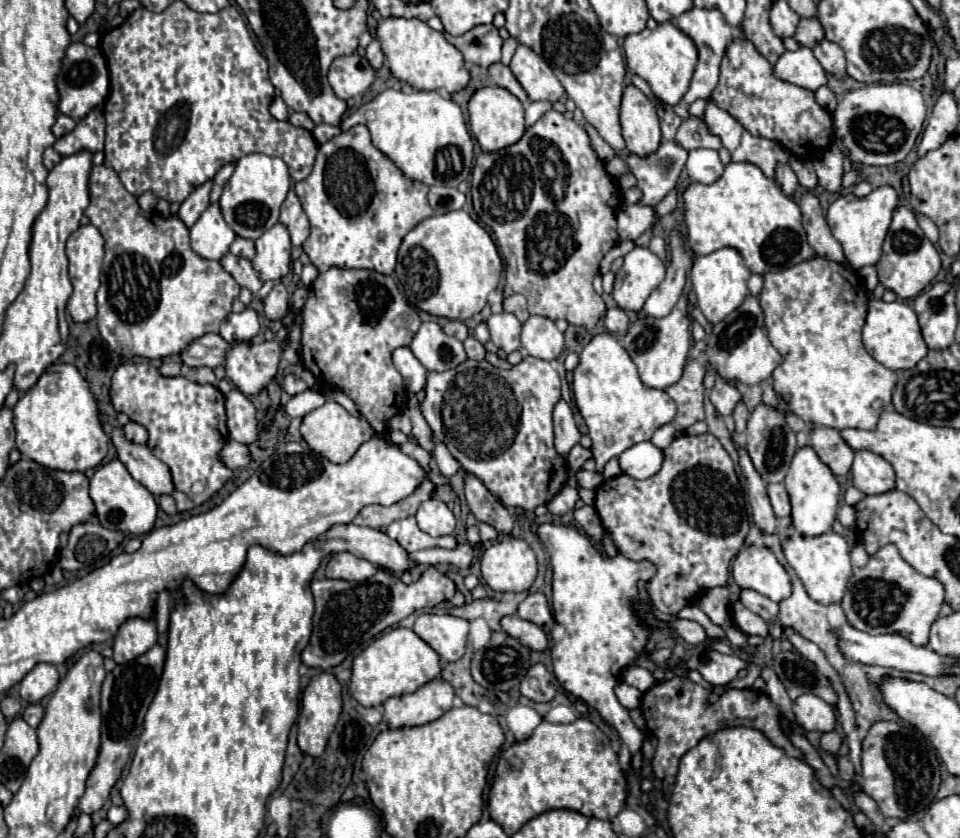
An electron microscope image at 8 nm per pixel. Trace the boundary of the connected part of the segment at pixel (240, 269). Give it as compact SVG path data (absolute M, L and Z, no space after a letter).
M226 254L220 262L222 262L222 268L224 268L228 274L232 274L232 278L234 278L240 286L248 288L252 294L256 294L256 292L262 288L264 280L258 276L258 272L254 272L254 266L252 266L250 260L244 260L244 258L236 258L236 256L232 256L232 254Z

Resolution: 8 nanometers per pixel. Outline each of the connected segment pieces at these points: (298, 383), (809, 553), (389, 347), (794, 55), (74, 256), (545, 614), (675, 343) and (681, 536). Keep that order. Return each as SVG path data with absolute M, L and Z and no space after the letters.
M288 374L288 376L284 376L284 380L282 380L282 390L284 390L286 394L290 394L290 396L296 396L296 394L308 390L308 386L306 386L306 382L304 382L302 378L296 378L294 374Z
M826 532L822 536L792 536L782 546L788 564L794 568L796 576L802 580L808 596L820 604L838 604L846 592L846 584L852 576L850 566L850 546L844 536L836 532Z
M330 268L322 272L310 286L306 304L304 304L304 322L302 322L302 364L318 378L318 374L332 386L342 390L354 400L360 414L368 420L376 434L388 434L388 422L398 414L396 398L404 392L404 380L392 364L392 350L398 346L408 346L414 338L414 332L420 328L418 312L408 306L402 298L396 282L390 276L372 272L372 270L348 270L348 268Z
M798 48L794 52L786 50L774 64L774 76L812 92L826 84L826 72L810 48Z
M80 226L76 232L70 234L68 242L66 242L66 256L68 256L68 272L70 272L70 280L74 286L74 292L68 300L68 312L76 322L88 322L96 316L96 290L100 286L100 266L102 266L102 258L104 258L104 238L100 236L100 232L92 226Z
M534 592L530 594L526 600L520 602L518 606L518 616L522 620L528 620L536 626L544 626L552 620L552 614L550 614L550 606L548 606L548 600L542 592Z
M680 298L672 312L664 318L646 318L644 322L634 322L622 338L622 346L638 366L640 378L648 388L666 390L670 384L676 384L682 376L690 350L690 320L686 300Z
M712 434L676 436L664 450L658 476L634 480L626 474L596 488L596 510L618 552L630 560L652 560L658 572L646 582L652 604L664 614L678 614L702 592L726 586L730 564L744 546L748 512L730 454Z

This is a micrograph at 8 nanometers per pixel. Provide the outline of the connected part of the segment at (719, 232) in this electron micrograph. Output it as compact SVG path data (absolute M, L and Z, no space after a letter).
M730 162L714 184L690 184L682 194L682 202L688 248L696 256L724 246L736 248L754 274L780 272L816 256L806 242L798 204L784 196L780 186L766 178L756 164Z

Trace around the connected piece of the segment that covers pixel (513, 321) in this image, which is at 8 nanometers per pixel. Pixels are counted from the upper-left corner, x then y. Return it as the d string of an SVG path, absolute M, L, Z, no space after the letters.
M502 312L502 314L492 314L488 318L488 328L490 328L490 340L502 348L504 352L514 352L514 350L520 350L520 328L522 328L522 322L514 316L514 314L508 314L508 312Z

